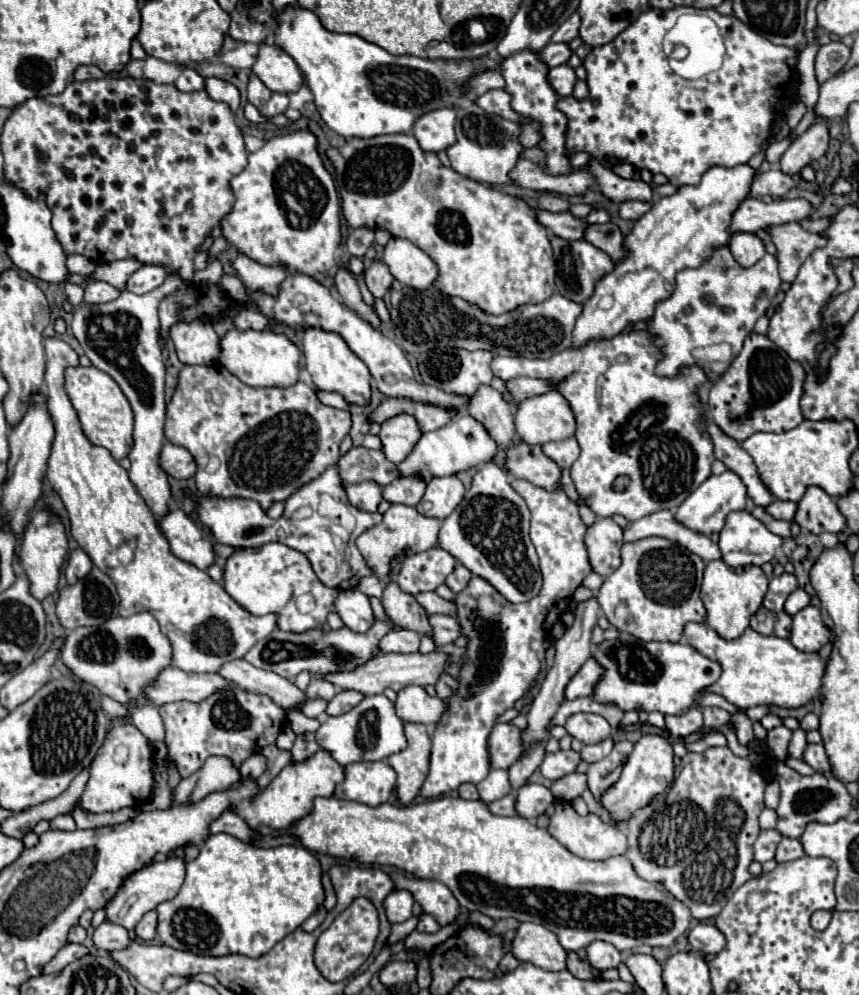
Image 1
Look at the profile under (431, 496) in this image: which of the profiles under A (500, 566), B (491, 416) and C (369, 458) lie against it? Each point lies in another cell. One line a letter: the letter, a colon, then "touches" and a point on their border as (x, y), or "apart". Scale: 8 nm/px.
A: touches (455, 507)
B: apart
C: apart

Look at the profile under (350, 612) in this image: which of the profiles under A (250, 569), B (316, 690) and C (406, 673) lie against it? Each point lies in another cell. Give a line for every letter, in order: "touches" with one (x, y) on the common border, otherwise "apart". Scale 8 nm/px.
A: touches (334, 600)
B: apart
C: apart

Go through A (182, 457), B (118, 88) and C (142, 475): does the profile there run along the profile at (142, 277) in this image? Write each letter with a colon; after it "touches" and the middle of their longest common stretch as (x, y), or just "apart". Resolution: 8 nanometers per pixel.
A: apart
B: touches (157, 264)
C: touches (147, 291)

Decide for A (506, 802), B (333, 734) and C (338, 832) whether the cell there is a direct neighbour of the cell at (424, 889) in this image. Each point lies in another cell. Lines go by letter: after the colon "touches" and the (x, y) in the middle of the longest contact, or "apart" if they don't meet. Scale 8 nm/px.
A: apart
B: apart
C: touches (446, 887)

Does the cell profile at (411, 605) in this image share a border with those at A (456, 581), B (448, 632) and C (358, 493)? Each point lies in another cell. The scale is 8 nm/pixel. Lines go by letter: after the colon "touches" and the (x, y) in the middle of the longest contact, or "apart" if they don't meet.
A: apart
B: touches (429, 624)
C: apart

